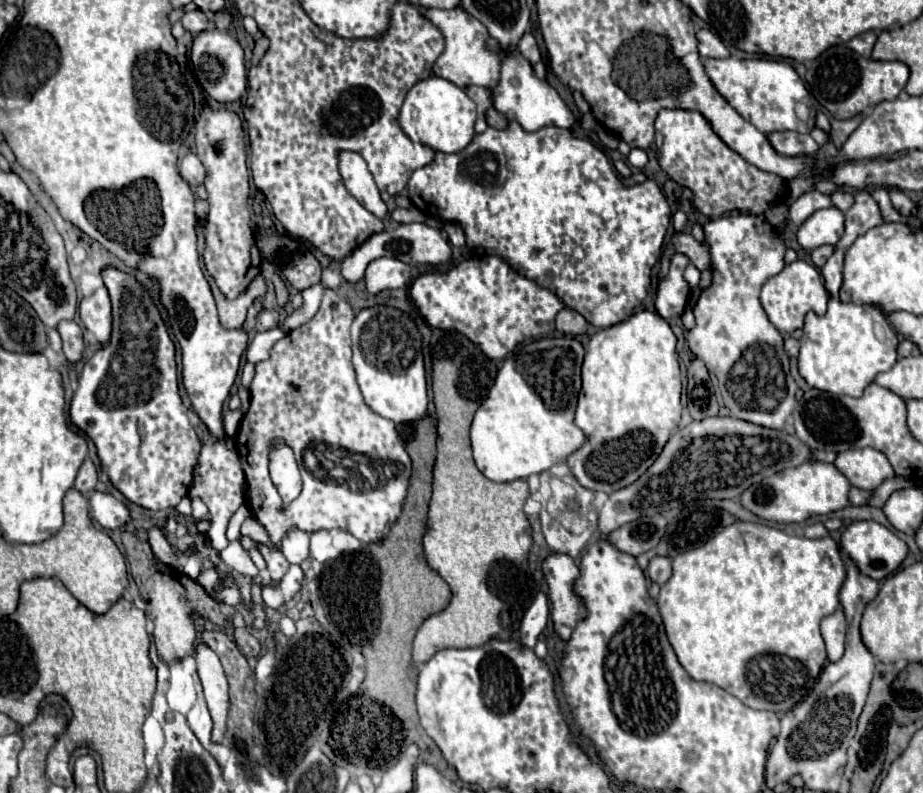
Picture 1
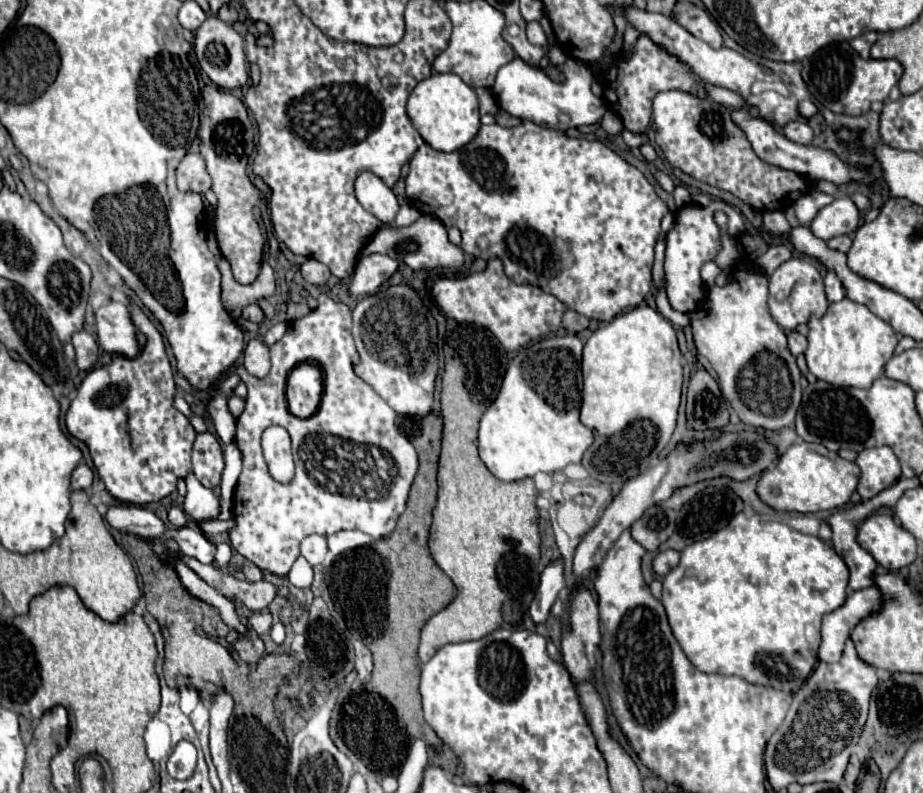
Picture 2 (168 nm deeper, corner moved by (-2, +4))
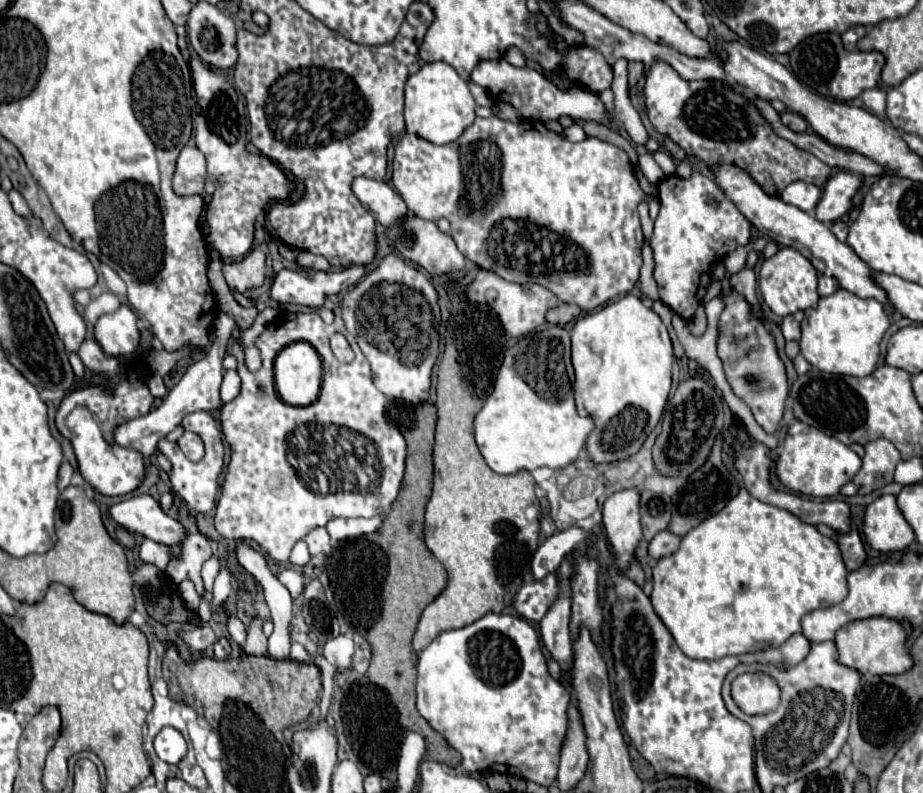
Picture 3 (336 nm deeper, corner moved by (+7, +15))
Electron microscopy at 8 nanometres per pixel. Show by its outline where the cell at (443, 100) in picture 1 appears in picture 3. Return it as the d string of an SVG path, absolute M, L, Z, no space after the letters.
M445 61L425 63L405 85L405 125L407 133L415 133L435 145L453 143L475 121L475 99L465 79Z

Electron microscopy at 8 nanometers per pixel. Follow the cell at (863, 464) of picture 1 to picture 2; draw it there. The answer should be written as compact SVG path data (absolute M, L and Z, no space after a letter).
M888 446L862 450L856 458L856 464L860 468L858 494L862 496L862 500L870 500L902 476L900 462Z

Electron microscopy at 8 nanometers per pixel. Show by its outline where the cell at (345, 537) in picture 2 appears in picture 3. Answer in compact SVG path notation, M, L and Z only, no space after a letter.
M383 515L371 519L333 519L327 523L327 531L333 541L341 541L345 537L359 537L375 533L383 523Z

